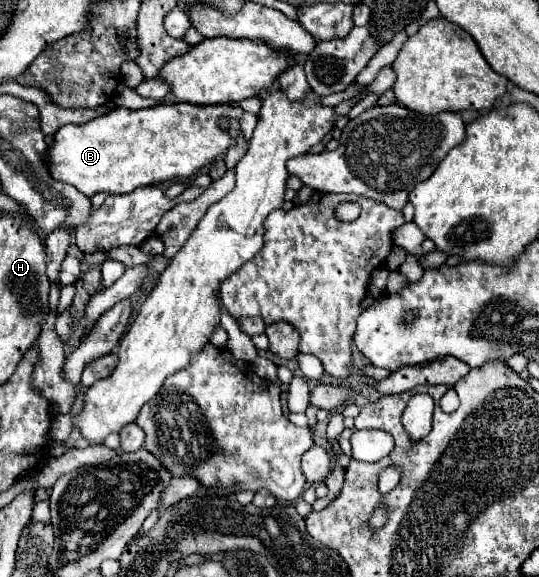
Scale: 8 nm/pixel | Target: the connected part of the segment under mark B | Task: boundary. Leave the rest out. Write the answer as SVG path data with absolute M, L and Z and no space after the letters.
M159 104L159 106L151 106L151 108L141 108L141 110L129 110L129 108L113 108L109 114L103 114L87 124L81 124L81 126L75 126L75 124L67 124L67 126L61 126L59 132L55 132L55 144L49 148L49 168L51 168L51 174L55 180L63 180L63 182L69 182L73 184L81 194L85 196L93 196L97 192L105 192L105 194L129 194L137 188L143 188L143 186L151 186L151 184L161 184L161 182L167 182L167 180L183 180L183 178L193 178L201 168L213 164L217 158L221 158L237 140L239 136L239 128L241 128L241 122L239 122L239 116L243 116L243 108L239 106L193 106L193 104Z

